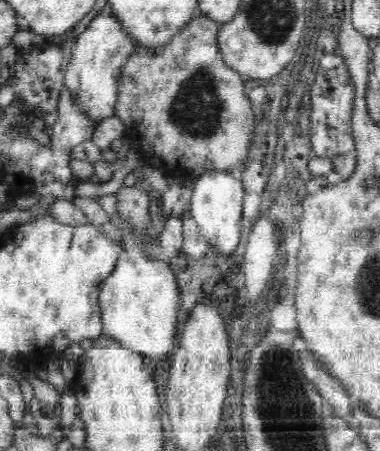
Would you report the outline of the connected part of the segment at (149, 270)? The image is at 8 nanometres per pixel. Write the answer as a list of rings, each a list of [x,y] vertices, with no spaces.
[[[140,248],[124,250],[118,257],[114,270],[106,278],[99,294],[101,308],[101,321],[103,324],[101,334],[118,341],[124,348],[144,354],[150,358],[156,370],[168,370],[168,358],[176,348],[176,325],[182,322],[180,312],[180,289],[176,283],[176,274],[169,263],[162,260],[153,261]]]

